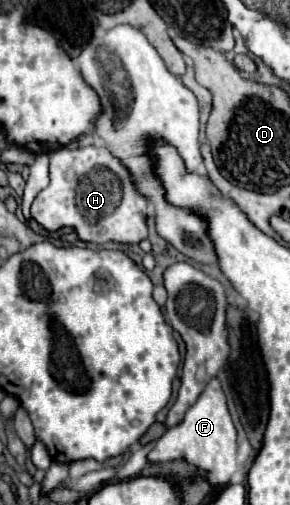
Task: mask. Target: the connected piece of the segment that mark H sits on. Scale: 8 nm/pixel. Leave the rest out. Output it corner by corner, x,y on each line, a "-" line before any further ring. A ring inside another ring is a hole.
80,146
76,150
58,148
48,154
50,158
50,184
36,196
32,202
32,216
38,224
42,224
46,230
58,230
62,226
76,228
80,240
104,244
108,240
114,242
126,242
126,244
138,244
140,240
148,238
147,214
154,212
150,200
144,200
134,190
132,174
116,160
108,148
104,146

